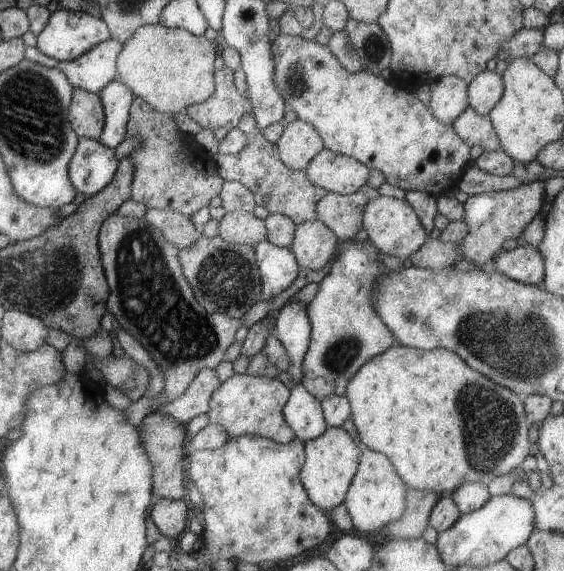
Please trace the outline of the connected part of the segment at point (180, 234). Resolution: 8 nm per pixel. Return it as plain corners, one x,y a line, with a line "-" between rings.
146,209
143,219
159,230
159,233
177,249
194,244
201,235
190,218
174,211

